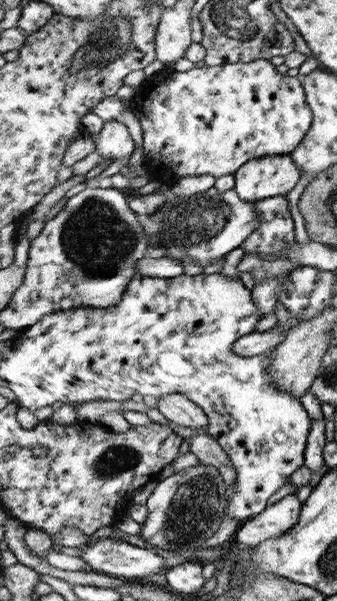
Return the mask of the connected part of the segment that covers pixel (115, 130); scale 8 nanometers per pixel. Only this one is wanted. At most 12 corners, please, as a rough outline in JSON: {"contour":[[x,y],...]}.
{"contour":[[123,120],[95,136],[106,159],[126,159],[138,147]]}

